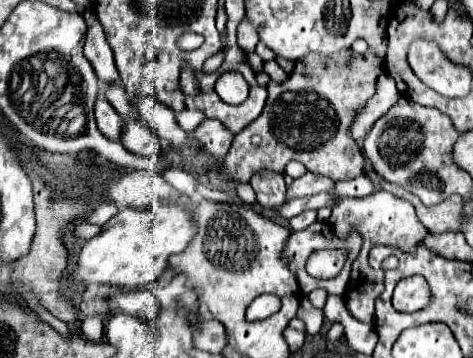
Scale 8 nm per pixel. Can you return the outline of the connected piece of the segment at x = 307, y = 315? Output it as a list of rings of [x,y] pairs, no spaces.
[[[306,297],[302,299],[296,316],[304,321],[306,333],[310,333],[310,335],[318,333],[324,322],[323,311],[314,308]]]

